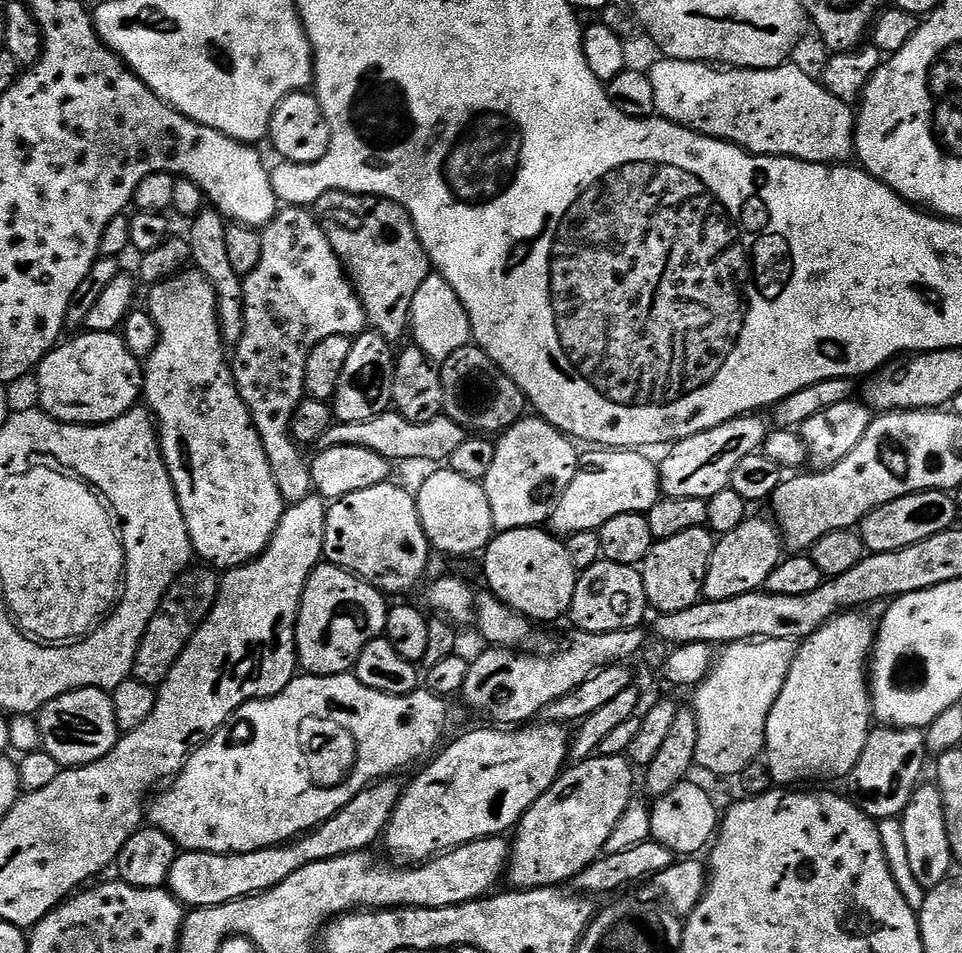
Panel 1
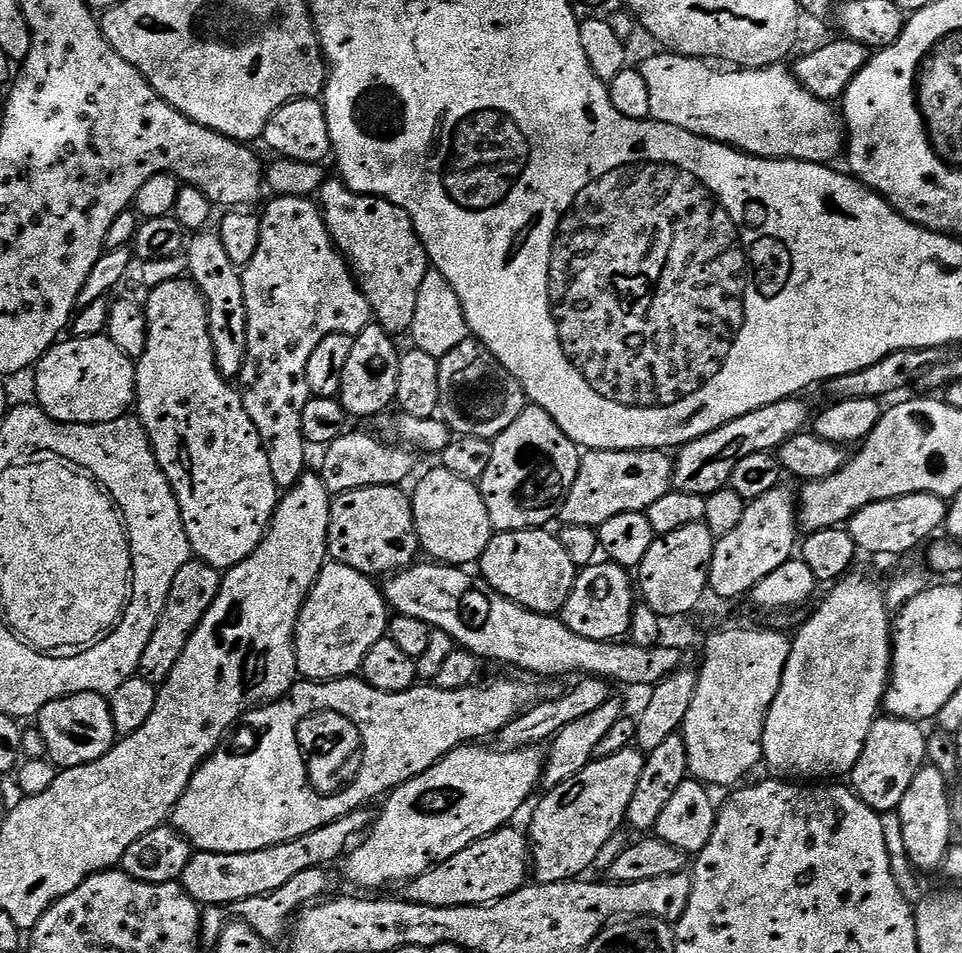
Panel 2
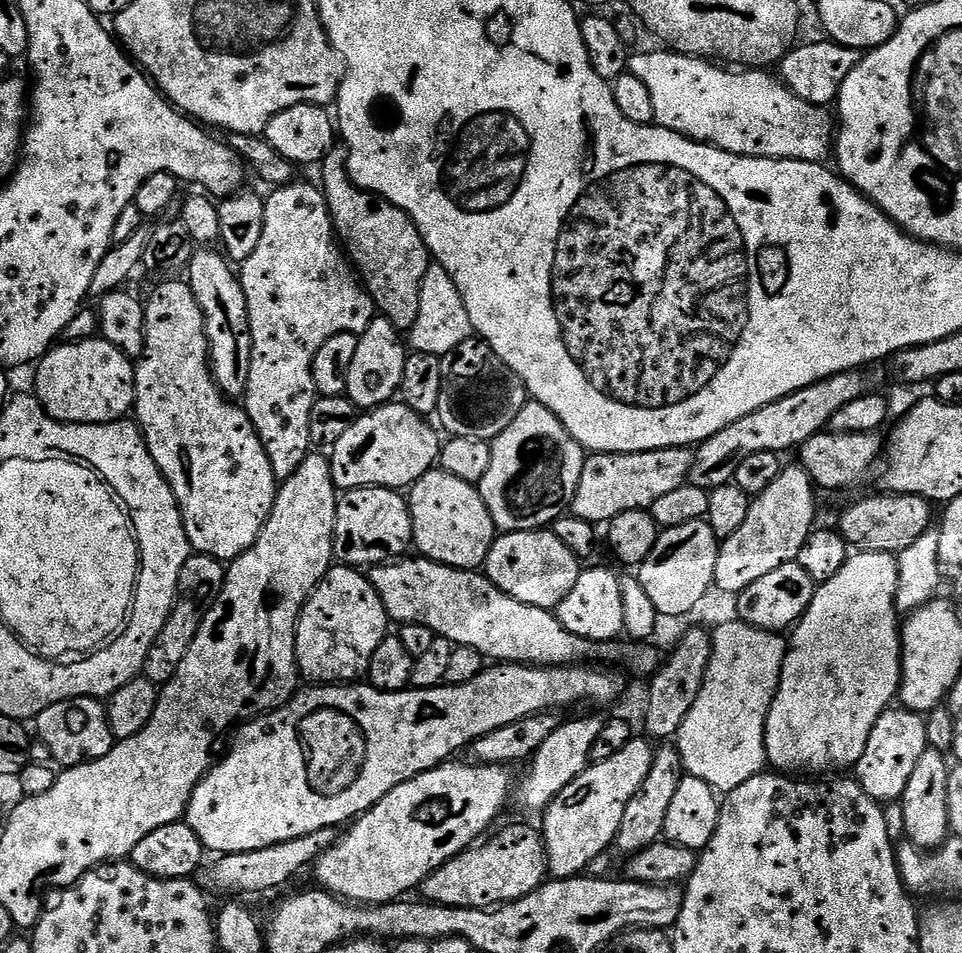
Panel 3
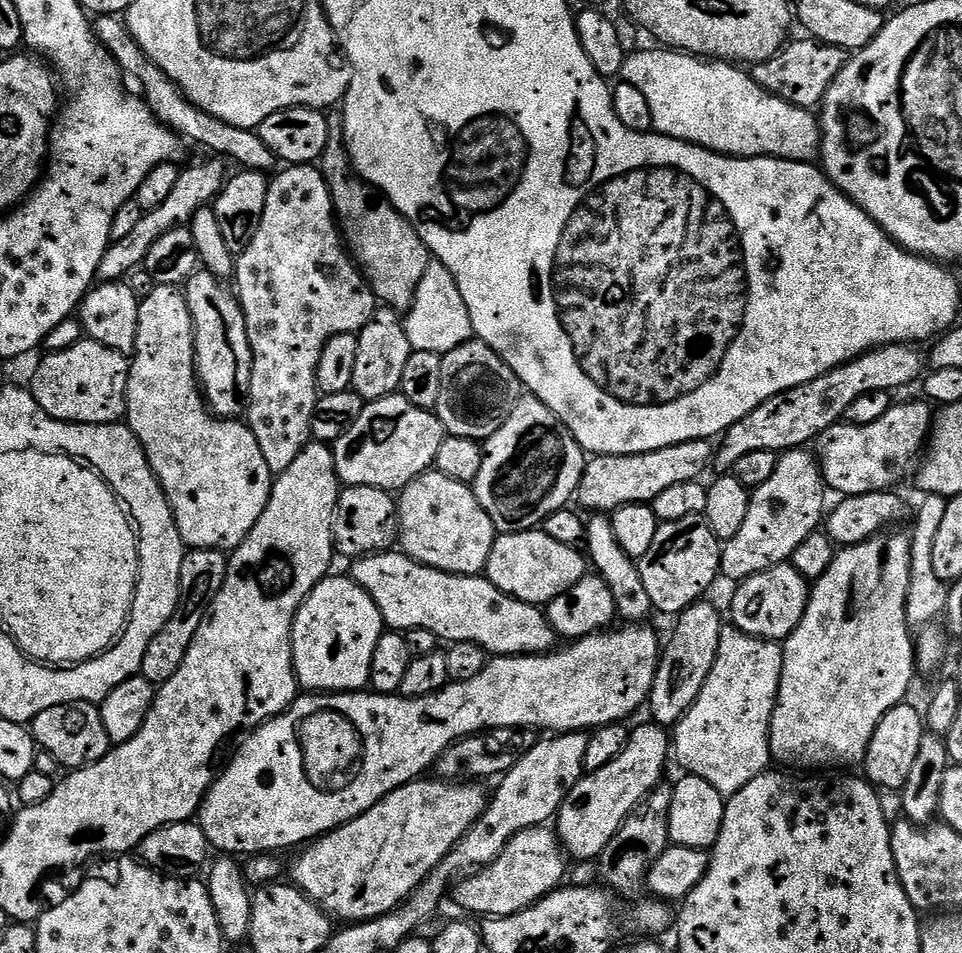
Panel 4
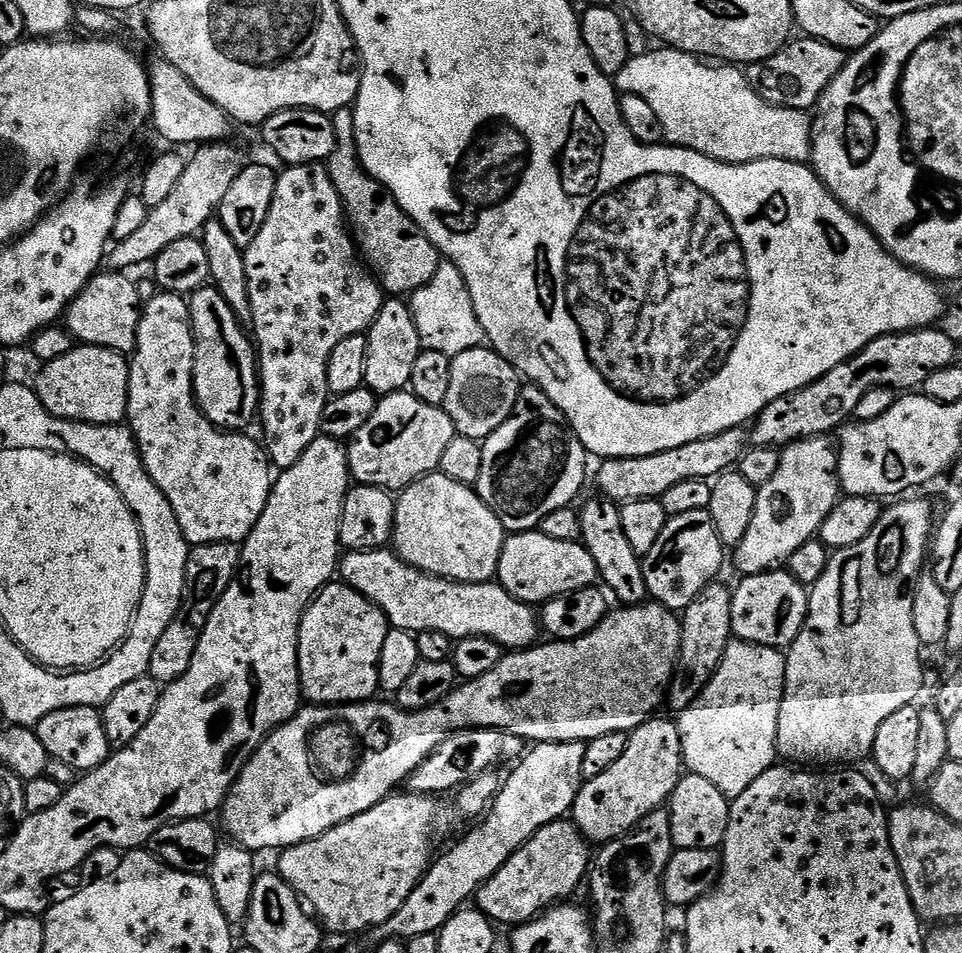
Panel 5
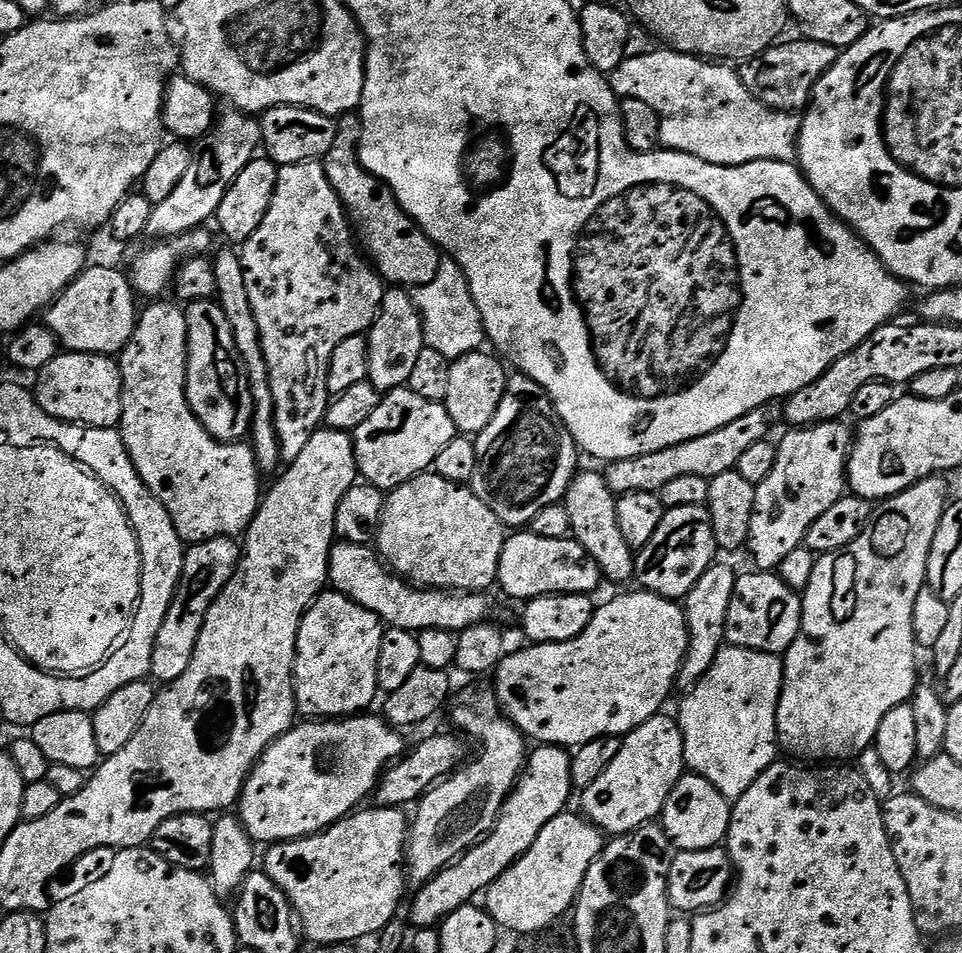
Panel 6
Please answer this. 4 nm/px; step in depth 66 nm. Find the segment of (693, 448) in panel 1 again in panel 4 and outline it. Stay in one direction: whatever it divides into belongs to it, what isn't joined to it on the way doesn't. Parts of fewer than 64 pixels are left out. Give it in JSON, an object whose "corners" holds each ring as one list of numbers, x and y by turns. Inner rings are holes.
{"corners":[[915,343,888,344,885,348,874,348,870,352,863,352,858,358,846,362,841,368,830,370,802,386,791,388,766,402,762,402,754,410,750,410,750,414,746,414,746,418,742,418,733,428,723,433,722,439,719,441,721,444,718,444,714,452,715,467,720,467,720,470,735,469,738,458,743,458,746,454,754,454,754,450,770,450,777,454,783,454,803,449,819,440,823,432,830,430,830,426,841,423,847,417,850,406,854,406,854,402,858,402,858,398,862,398,862,394,870,394,871,392,895,393,896,388,904,388,907,384,914,383,916,379,917,383,925,375,926,356,925,353,923,356,916,348,919,347]]}

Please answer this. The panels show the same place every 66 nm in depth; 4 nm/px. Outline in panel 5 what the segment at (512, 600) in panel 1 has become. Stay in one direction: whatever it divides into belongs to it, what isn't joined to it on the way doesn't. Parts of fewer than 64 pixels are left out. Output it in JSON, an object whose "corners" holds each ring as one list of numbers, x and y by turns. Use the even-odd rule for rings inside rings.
{"corners":[[538,530,518,532,505,539,496,574,498,582,509,594,518,598,522,603,533,606,543,606,559,596,593,587,598,580,594,558,590,558,590,550,586,550,583,543,558,542,558,538,546,538,546,534]]}

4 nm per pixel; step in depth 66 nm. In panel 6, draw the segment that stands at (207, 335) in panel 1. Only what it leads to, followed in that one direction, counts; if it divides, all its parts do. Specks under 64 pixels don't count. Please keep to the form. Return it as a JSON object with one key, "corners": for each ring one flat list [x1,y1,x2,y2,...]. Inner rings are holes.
{"corners":[[152,302,148,309,139,313,136,321,136,329,130,338,130,342,124,347,122,355,119,357,120,373,124,379,124,413,118,425,118,431,124,438,124,444,128,448,130,458,142,478,142,482,162,502,162,506,170,514,174,522,174,530,178,530,180,539,189,545,200,544,204,540,213,540,219,536,239,537,247,533,248,527,252,524,252,519,260,511,260,502,262,499,262,488,260,492,260,479,262,473,259,464,256,463,256,454,251,447,244,442,225,442,216,440,202,426,202,422,194,414,194,410,188,401,186,394,186,382,188,381,188,331,186,330,186,318,184,317,185,309,179,303,160,304,164,302]]}

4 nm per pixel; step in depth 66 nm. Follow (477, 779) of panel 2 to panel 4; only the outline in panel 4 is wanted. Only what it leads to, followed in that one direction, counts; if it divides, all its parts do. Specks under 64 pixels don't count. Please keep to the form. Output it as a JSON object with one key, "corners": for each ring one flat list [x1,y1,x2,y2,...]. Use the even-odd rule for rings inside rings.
{"corners":[[428,779,411,780,350,823,309,843,296,860,295,887,340,922,373,920,399,908,490,803,479,783]]}

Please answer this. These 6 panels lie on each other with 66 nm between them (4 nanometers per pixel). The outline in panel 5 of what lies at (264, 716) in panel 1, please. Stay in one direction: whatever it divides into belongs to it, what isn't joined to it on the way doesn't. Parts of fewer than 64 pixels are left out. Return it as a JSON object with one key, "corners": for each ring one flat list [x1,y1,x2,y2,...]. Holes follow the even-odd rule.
{"corners":[[645,602,631,606,620,606,609,611,593,632,587,632,585,636,580,636,577,640,557,640,553,639,552,644,537,643,531,648,523,650,509,651,490,670,490,674,482,674,482,678,461,683,453,688,452,693,442,702,438,702,429,708,423,708,417,712,405,712,403,708,395,703,383,704,380,698,361,700,359,704,314,704,309,703,301,707,300,711,287,720,282,726,278,726,261,742,260,749,248,759,246,766,236,777,236,783,232,785,231,792,224,800,222,817,224,816,224,828,229,832,231,843,241,844,253,854,261,854,267,848,283,850,292,848,295,844,301,844,307,840,318,838,326,834,334,826,378,806,387,796,393,795,407,781,408,775,434,752,443,740,452,732,457,732,460,728,503,728,506,732,512,732,525,742,535,742,537,744,549,744,550,742,574,742,575,740,589,741,594,738,602,738,602,734,614,734,615,732,631,733,638,726,642,726,653,715,656,707,663,705,666,700,668,683,672,680,672,670,676,666,676,655,680,649,680,616,672,612,669,608,663,608,661,604,655,602]]}

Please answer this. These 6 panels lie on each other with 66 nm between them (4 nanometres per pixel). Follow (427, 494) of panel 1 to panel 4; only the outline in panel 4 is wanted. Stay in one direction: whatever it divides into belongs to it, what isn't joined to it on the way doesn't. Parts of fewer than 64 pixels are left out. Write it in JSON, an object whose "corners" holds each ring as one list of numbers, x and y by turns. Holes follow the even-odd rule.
{"corners":[[438,471,424,472,399,493,398,544,404,555,419,564,459,576,481,575,487,569,497,535,475,491]]}

